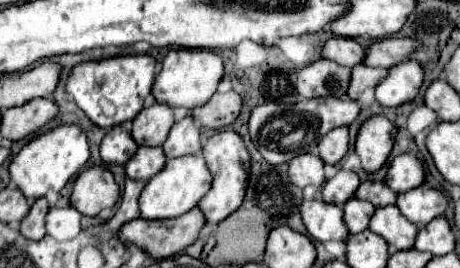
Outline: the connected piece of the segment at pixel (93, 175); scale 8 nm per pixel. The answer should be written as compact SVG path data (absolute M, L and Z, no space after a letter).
M93 166L79 174L71 192L71 206L83 216L97 216L103 208L113 208L121 190L107 168Z

